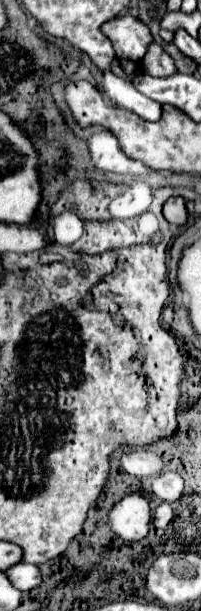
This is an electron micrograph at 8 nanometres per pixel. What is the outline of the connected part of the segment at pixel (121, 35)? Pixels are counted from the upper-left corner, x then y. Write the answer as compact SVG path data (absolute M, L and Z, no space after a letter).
M133 16L113 18L103 24L103 34L113 42L113 48L119 58L139 62L147 50L147 44L153 42L149 28Z

